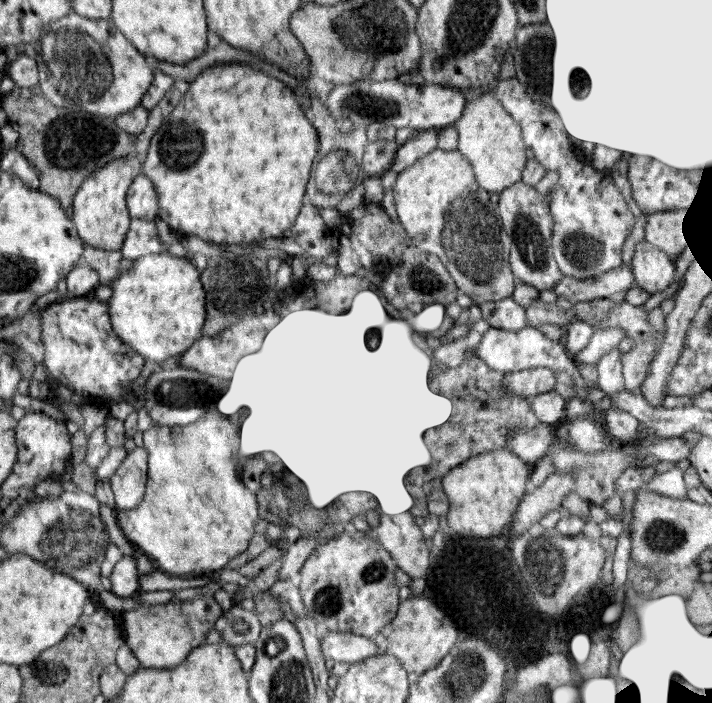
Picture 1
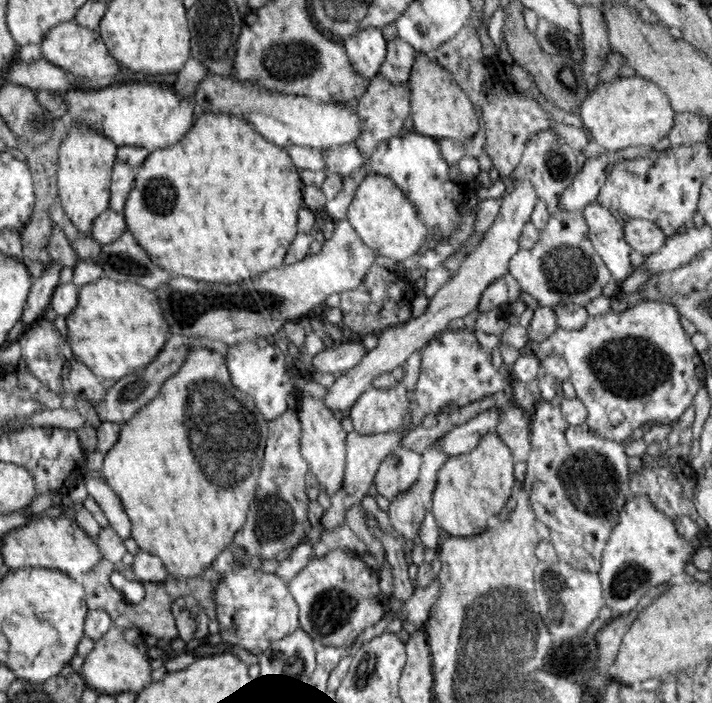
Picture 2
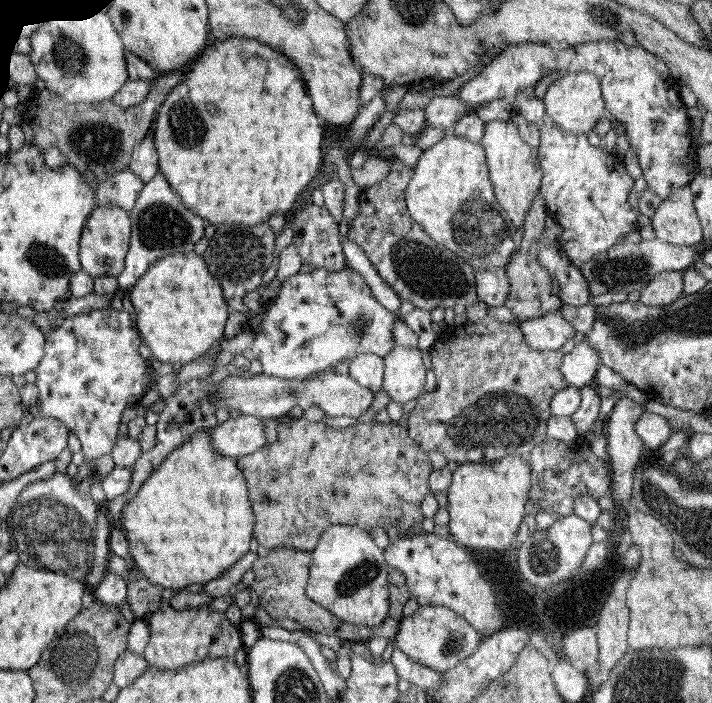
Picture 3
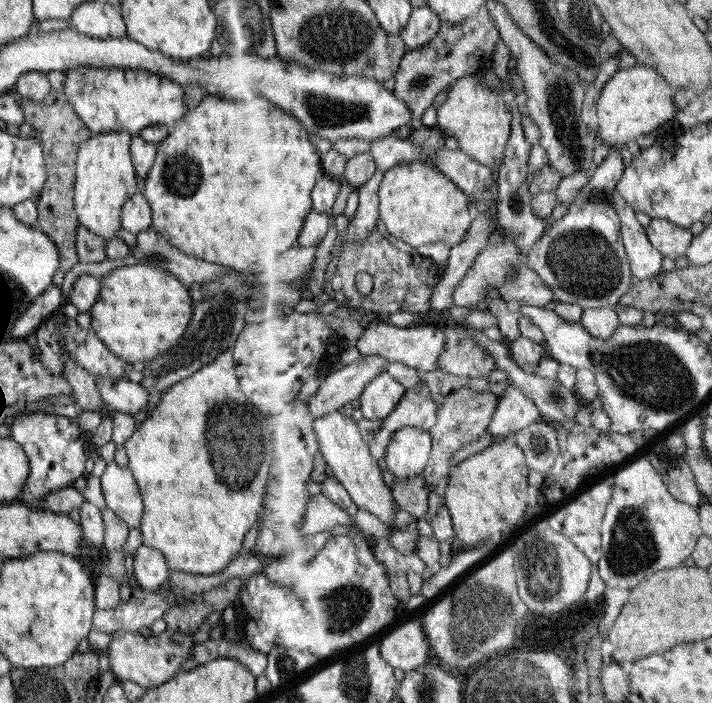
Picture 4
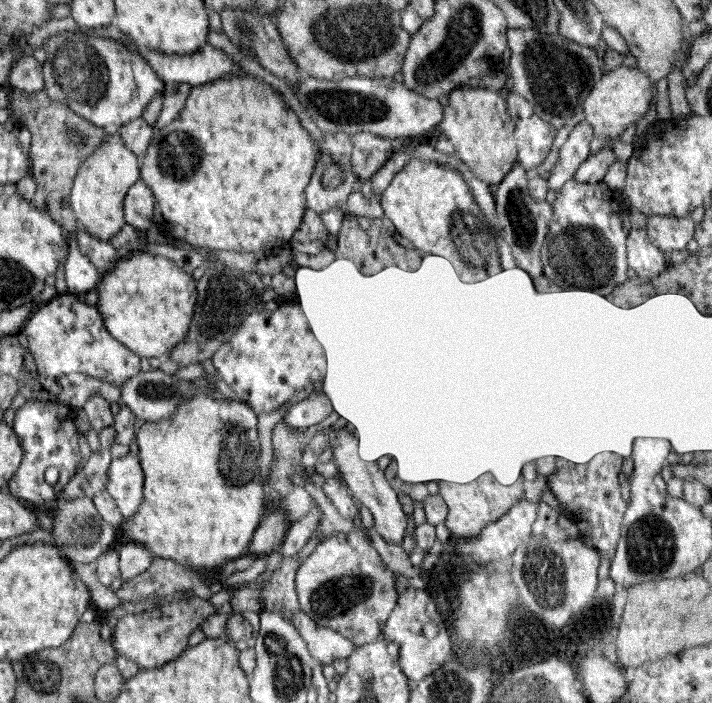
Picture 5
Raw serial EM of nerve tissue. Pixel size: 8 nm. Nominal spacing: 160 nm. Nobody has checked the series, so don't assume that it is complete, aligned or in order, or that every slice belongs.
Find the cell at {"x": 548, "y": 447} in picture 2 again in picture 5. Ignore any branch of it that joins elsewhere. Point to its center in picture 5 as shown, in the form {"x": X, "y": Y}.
{"x": 586, "y": 482}

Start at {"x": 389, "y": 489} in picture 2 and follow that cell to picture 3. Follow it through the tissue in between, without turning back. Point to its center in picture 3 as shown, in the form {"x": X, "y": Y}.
{"x": 405, "y": 371}

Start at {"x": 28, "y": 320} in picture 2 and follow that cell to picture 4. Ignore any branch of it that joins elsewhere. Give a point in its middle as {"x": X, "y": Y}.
{"x": 53, "y": 301}

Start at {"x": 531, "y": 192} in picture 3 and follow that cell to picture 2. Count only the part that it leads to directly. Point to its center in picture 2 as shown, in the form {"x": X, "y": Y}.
{"x": 440, "y": 109}

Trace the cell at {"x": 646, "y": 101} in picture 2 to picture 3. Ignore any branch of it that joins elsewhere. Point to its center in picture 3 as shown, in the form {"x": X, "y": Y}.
{"x": 575, "y": 102}

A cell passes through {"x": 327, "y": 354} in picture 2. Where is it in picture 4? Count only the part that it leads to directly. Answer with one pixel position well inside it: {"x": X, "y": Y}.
{"x": 418, "y": 347}

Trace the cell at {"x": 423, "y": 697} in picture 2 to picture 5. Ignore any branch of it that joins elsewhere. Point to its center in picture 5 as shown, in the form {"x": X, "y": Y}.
{"x": 425, "y": 644}

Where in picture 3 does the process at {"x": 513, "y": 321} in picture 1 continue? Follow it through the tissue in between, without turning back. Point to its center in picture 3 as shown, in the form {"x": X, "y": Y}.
{"x": 492, "y": 284}

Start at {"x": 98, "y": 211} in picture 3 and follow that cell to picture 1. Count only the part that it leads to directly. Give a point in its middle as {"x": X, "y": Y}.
{"x": 100, "y": 213}

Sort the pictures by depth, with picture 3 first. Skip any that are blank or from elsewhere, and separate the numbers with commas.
3, 1, 5, 4, 2

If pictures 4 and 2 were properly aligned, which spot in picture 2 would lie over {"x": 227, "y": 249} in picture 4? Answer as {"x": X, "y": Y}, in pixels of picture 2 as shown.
{"x": 210, "y": 257}

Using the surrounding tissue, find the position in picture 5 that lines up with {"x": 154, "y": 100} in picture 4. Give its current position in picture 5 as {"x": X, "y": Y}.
{"x": 152, "y": 93}

